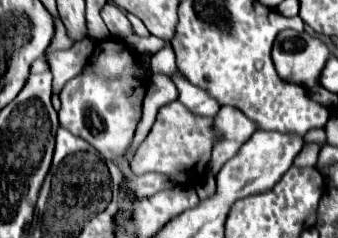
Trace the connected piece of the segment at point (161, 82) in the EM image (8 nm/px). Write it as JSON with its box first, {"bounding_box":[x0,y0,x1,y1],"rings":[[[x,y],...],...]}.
{"bounding_box":[126,73,178,162],"rings":[[[156,73],[150,77],[148,81],[148,91],[146,91],[146,97],[144,97],[144,105],[142,105],[142,123],[138,125],[136,129],[136,135],[134,135],[134,141],[130,143],[130,146],[126,153],[126,158],[130,162],[138,149],[138,145],[144,141],[144,137],[150,133],[152,129],[152,123],[156,119],[156,113],[162,105],[174,101],[178,97],[178,91],[176,91],[176,85],[172,83],[172,79],[164,73]]]}

